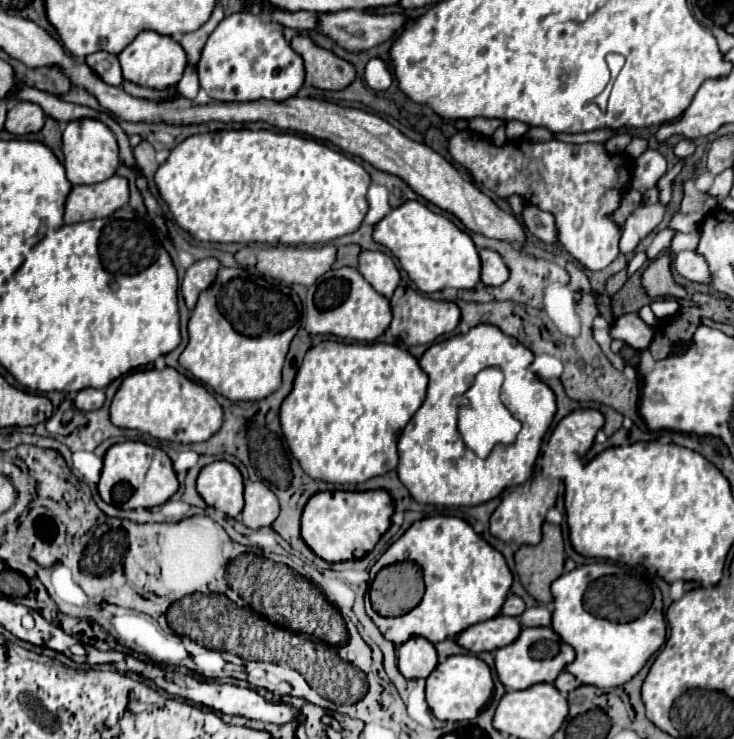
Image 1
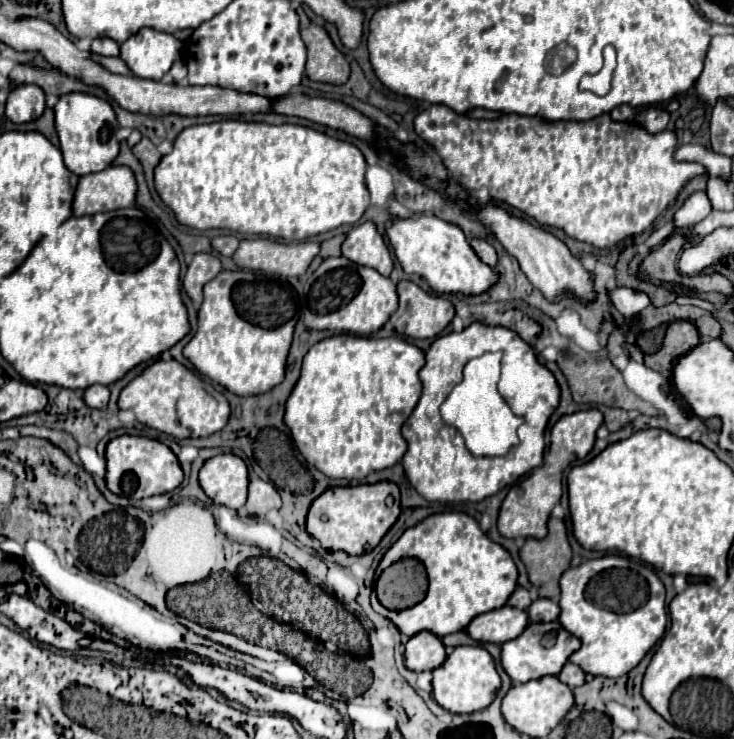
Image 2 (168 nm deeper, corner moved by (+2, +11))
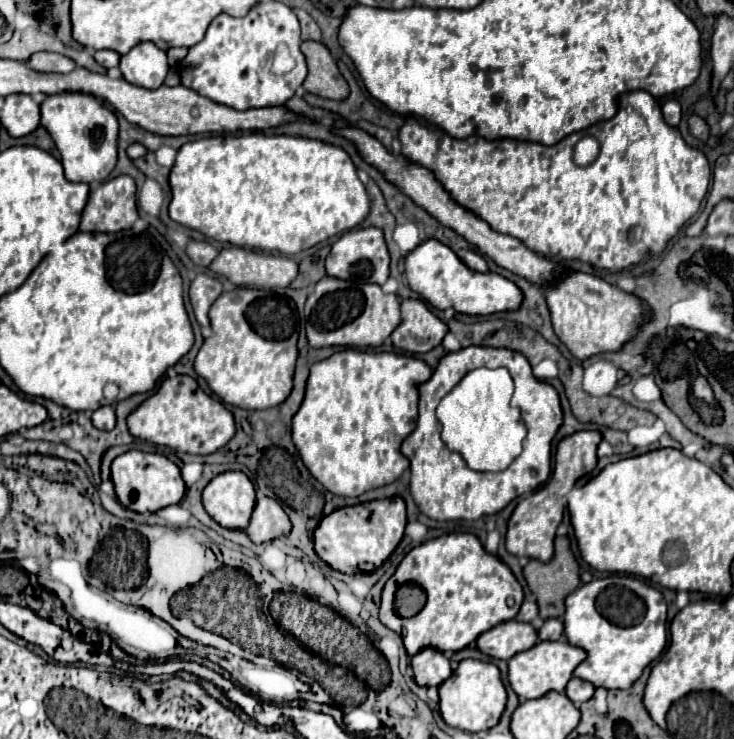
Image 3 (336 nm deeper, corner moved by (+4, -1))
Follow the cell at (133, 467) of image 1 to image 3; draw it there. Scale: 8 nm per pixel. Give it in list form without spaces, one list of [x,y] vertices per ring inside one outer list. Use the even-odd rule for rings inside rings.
[[[129,450],[113,460],[111,478],[115,484],[115,492],[119,496],[119,502],[125,508],[131,508],[135,512],[157,512],[165,506],[177,504],[185,494],[185,482],[181,478],[181,470],[161,454]]]

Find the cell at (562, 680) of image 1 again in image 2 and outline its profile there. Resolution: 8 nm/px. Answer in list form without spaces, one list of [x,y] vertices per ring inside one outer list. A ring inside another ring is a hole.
[[[567,662],[565,668],[559,672],[557,678],[559,678],[563,684],[567,684],[569,688],[575,688],[575,686],[581,686],[581,684],[585,682],[585,672],[583,672],[579,666]]]

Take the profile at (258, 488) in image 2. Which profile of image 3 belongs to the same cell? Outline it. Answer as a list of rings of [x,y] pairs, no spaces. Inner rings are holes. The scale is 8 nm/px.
[[[257,498],[247,534],[255,544],[263,544],[275,538],[281,538],[291,532],[291,522],[285,510],[277,500]]]

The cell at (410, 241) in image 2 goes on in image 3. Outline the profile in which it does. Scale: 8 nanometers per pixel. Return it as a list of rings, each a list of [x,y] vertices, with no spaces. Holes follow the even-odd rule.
[[[437,240],[421,242],[413,252],[409,252],[409,256],[403,258],[403,270],[409,288],[439,310],[453,308],[455,312],[467,316],[487,316],[495,312],[517,310],[523,302],[523,292],[511,280],[493,272],[481,274],[467,268],[449,246]]]

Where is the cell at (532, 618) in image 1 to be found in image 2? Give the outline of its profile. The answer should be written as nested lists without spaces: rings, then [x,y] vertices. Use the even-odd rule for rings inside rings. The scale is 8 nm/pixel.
[[[537,598],[527,608],[527,614],[531,622],[553,622],[559,616],[559,606],[549,598]]]

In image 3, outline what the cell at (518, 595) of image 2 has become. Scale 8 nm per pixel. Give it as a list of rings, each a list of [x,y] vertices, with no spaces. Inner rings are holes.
[[[523,602],[519,614],[517,614],[517,620],[519,622],[531,622],[533,618],[537,618],[539,610],[537,610],[537,604],[535,602]]]

